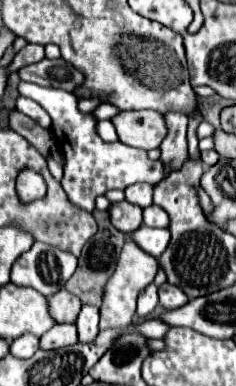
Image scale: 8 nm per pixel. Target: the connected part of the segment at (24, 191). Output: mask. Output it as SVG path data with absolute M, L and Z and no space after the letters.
M22 170L16 180L16 194L20 202L26 202L26 204L32 200L38 200L46 194L46 182L40 174L32 170Z

